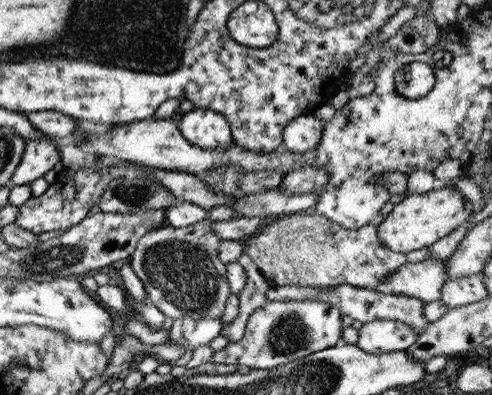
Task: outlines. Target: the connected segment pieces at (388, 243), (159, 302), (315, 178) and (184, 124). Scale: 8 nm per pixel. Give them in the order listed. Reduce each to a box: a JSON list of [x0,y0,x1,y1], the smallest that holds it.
[[376,186,471,253],[128,218,230,320],[276,166,328,194],[176,109,233,150]]

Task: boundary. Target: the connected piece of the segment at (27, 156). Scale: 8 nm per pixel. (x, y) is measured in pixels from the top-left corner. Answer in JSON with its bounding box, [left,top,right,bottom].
[10,139,61,186]

